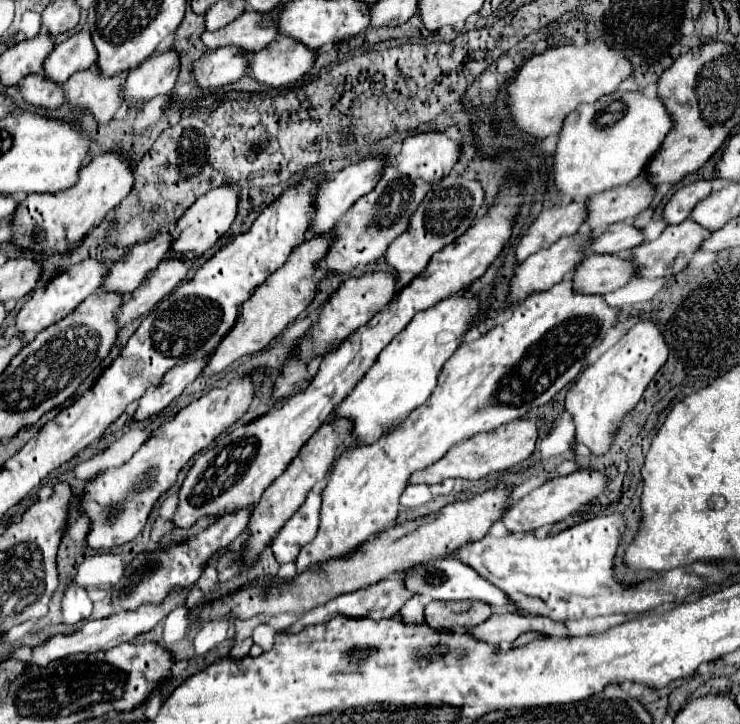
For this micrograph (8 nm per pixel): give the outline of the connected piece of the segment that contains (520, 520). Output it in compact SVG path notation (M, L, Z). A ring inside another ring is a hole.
M577 470L569 476L559 476L559 478L551 478L549 482L545 482L543 486L535 488L533 492L529 492L525 498L521 498L519 502L515 502L505 516L501 518L505 528L509 532L531 532L539 526L551 524L551 522L559 522L565 520L569 514L573 514L575 510L579 510L581 506L585 506L587 502L595 500L599 494L603 494L609 486L611 478L605 472L599 470Z

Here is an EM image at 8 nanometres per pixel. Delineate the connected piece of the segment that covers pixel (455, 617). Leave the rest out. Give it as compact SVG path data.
M429 602L425 608L425 622L431 628L477 626L491 616L491 606L485 602Z

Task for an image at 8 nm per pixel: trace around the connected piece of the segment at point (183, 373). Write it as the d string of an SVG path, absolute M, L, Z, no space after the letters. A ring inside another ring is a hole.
M207 354L207 358L191 358L191 362L173 366L165 374L165 378L161 378L159 384L147 388L147 392L139 400L139 406L133 414L133 418L145 420L145 418L159 414L161 410L165 410L191 382L195 382L203 374L209 358L211 358L211 354Z

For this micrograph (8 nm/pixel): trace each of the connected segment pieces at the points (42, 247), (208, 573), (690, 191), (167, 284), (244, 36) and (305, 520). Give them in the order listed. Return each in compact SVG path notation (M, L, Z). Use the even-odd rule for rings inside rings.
M111 150L91 160L79 172L75 186L61 190L59 194L29 194L13 214L13 226L17 230L13 240L25 250L45 256L51 252L67 252L79 244L131 192L135 176L133 168L135 164L125 152Z
M207 566L207 568L203 570L199 582L197 582L197 588L199 588L201 592L207 592L213 584L217 584L217 570L215 570L215 566Z
M697 180L693 184L683 186L673 194L673 198L667 202L663 210L663 218L669 224L679 224L691 216L691 210L707 198L707 194L713 192L713 182L711 180Z
M177 256L163 260L143 282L141 286L125 298L123 306L117 312L117 320L121 326L129 324L131 320L145 316L151 312L163 298L167 298L187 276L189 264Z
M247 10L229 26L203 34L203 44L209 50L221 46L239 46L245 54L255 54L255 50L263 50L267 42L275 42L279 38L277 20L271 14L259 14L255 10ZM265 22L265 26L261 26Z
M309 492L303 506L279 530L279 534L271 542L271 550L279 564L295 560L301 546L305 546L315 538L319 526L319 506L321 506L321 496Z

